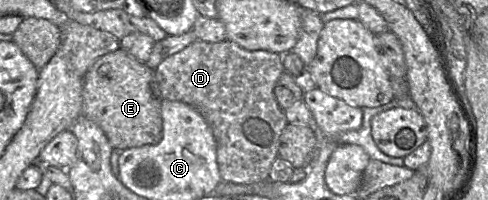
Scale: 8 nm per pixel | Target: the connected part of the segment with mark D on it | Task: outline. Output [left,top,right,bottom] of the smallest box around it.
[155,40,289,184]

